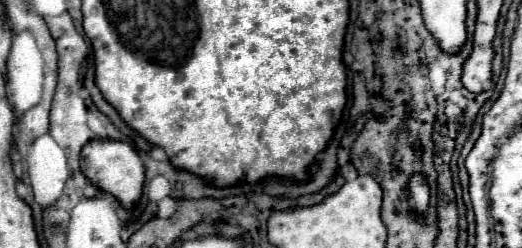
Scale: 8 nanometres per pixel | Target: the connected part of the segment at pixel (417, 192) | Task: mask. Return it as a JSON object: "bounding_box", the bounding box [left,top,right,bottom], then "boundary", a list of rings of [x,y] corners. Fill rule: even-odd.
{"bounding_box":[411,175,429,215],"boundary":[[[415,175],[415,179],[411,179],[411,199],[415,203],[415,211],[423,215],[429,205],[429,187],[425,185],[421,175]]]}

